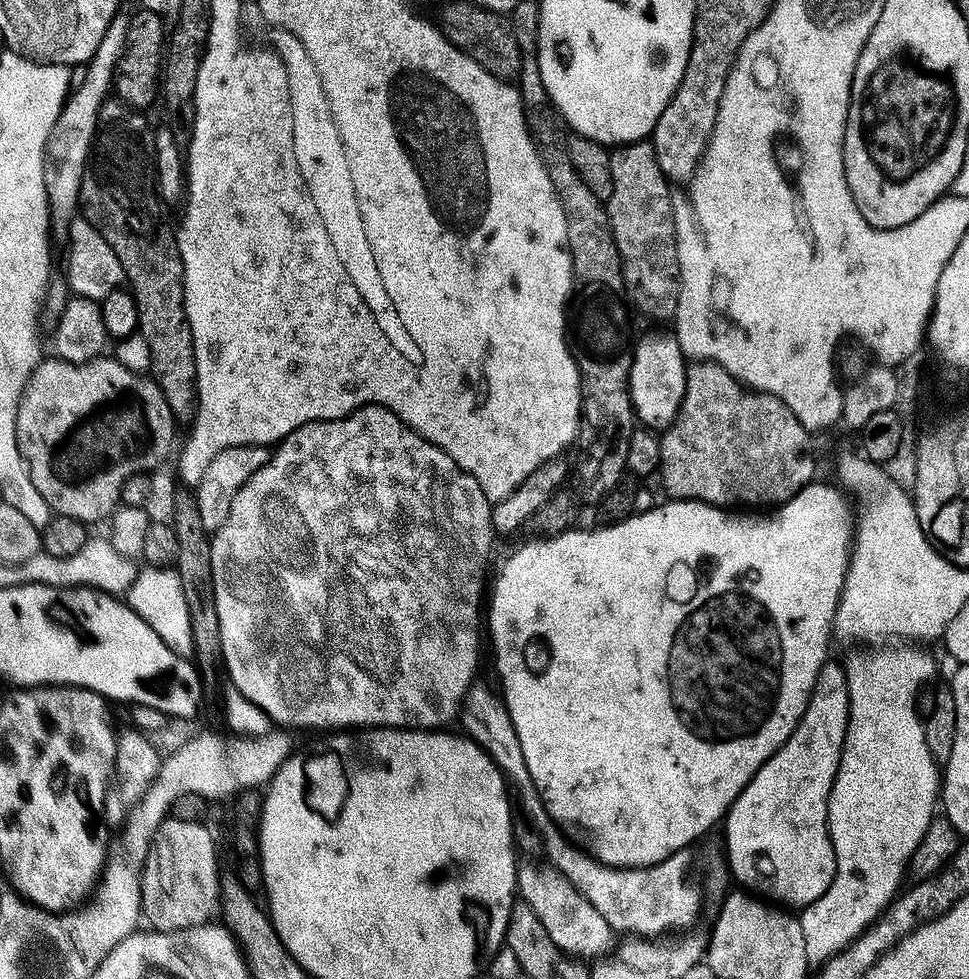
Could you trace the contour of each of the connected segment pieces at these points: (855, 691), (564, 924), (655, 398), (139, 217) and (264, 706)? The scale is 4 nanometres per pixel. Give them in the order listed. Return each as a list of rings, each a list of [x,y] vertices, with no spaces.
[[[876,646],[873,652],[860,652],[857,654],[856,658],[846,664],[846,671],[848,674],[848,692],[851,694],[851,708],[850,714],[848,715],[848,729],[846,730],[846,738],[844,739],[844,745],[842,746],[842,758],[840,759],[840,765],[838,766],[838,774],[834,778],[834,786],[830,790],[830,798],[828,799],[828,831],[832,834],[832,845],[834,846],[834,852],[836,854],[836,876],[832,879],[832,884],[826,890],[826,894],[822,894],[822,898],[818,898],[814,901],[813,904],[807,905],[799,913],[799,919],[801,922],[802,930],[805,932],[806,938],[806,948],[808,950],[809,957],[816,958],[816,956],[820,956],[819,958],[827,958],[829,956],[835,956],[838,952],[843,952],[845,948],[848,947],[849,943],[856,939],[857,936],[860,935],[861,932],[864,931],[865,928],[870,924],[876,923],[876,920],[880,917],[880,913],[884,911],[885,908],[888,907],[889,904],[892,903],[893,900],[896,899],[898,893],[901,891],[902,883],[900,884],[900,879],[903,878],[904,872],[906,876],[906,869],[909,867],[910,861],[912,859],[912,855],[914,854],[914,850],[918,846],[918,842],[922,842],[922,834],[926,834],[926,826],[934,819],[934,811],[932,812],[932,803],[937,803],[938,793],[942,788],[942,772],[938,767],[938,763],[932,756],[930,750],[927,748],[926,744],[926,734],[924,733],[924,720],[922,716],[916,713],[916,691],[920,688],[920,683],[923,682],[924,679],[928,676],[928,656],[923,652],[923,647],[920,646],[908,646],[912,648],[880,648],[884,646]]]
[[[544,864],[519,865],[516,874],[519,897],[538,914],[550,938],[560,945],[562,952],[576,958],[602,955],[612,944],[614,929],[564,873],[559,872],[555,866]]]
[[[650,330],[644,331],[636,341],[635,354],[631,362],[631,376],[628,379],[632,407],[636,409],[637,419],[648,429],[663,430],[673,423],[677,412],[681,408],[682,398],[685,396],[685,378],[687,376],[687,359],[681,344],[673,331]]]
[[[119,98],[105,99],[96,122],[96,136],[92,139],[92,152],[84,170],[80,187],[79,211],[83,219],[90,221],[106,238],[106,242],[118,254],[127,283],[138,306],[138,334],[146,338],[150,346],[150,375],[162,390],[172,415],[184,422],[196,410],[196,355],[194,338],[184,305],[184,263],[178,250],[174,224],[168,221],[166,205],[160,199],[156,187],[156,161],[154,159],[154,132],[148,129],[148,120],[143,111],[131,108]]]
[[[365,404],[365,405],[364,405],[364,407],[362,407],[362,408],[358,408],[358,409],[356,409],[356,411],[355,411],[355,412],[352,412],[352,413],[350,413],[350,415],[349,415],[349,416],[346,416],[346,417],[344,417],[344,419],[342,419],[342,420],[312,420],[312,421],[310,421],[310,422],[309,422],[309,424],[303,424],[303,425],[302,425],[302,426],[298,426],[298,427],[297,427],[297,428],[296,428],[296,429],[295,429],[295,430],[294,430],[294,431],[292,431],[292,433],[290,433],[290,435],[288,435],[288,436],[285,436],[285,437],[284,437],[284,439],[283,439],[283,440],[281,440],[281,441],[279,441],[279,443],[277,443],[277,444],[276,444],[276,445],[275,445],[275,448],[274,448],[274,451],[273,451],[273,452],[272,452],[272,453],[271,453],[271,455],[269,455],[269,458],[268,458],[268,460],[267,460],[267,461],[266,461],[266,462],[265,462],[265,463],[264,463],[264,464],[263,464],[263,465],[262,465],[262,467],[261,467],[261,468],[259,468],[259,470],[257,470],[257,471],[256,471],[256,472],[255,472],[255,474],[253,474],[253,475],[252,475],[252,477],[250,477],[250,479],[249,479],[249,480],[248,480],[248,481],[247,481],[247,482],[245,482],[245,483],[244,483],[244,484],[243,484],[243,485],[242,485],[242,487],[241,487],[241,488],[240,488],[240,489],[239,489],[239,490],[238,490],[238,494],[237,494],[237,495],[236,495],[236,497],[235,497],[235,498],[234,498],[234,502],[233,502],[233,503],[232,503],[232,505],[231,505],[231,506],[230,506],[230,514],[229,514],[229,515],[228,515],[228,517],[227,517],[227,518],[226,518],[226,522],[225,522],[225,523],[224,523],[224,525],[222,525],[222,527],[220,527],[220,528],[219,528],[219,530],[218,530],[218,531],[217,531],[217,532],[216,532],[216,533],[215,533],[215,534],[214,534],[214,535],[213,535],[213,536],[212,536],[212,537],[211,537],[211,542],[212,542],[212,600],[213,600],[213,601],[214,601],[214,602],[215,602],[215,603],[216,603],[216,609],[217,609],[217,610],[218,610],[218,626],[219,626],[219,627],[220,627],[220,656],[221,656],[221,657],[222,657],[222,664],[223,664],[223,660],[224,660],[224,664],[225,664],[225,666],[226,666],[226,667],[228,667],[228,676],[229,676],[229,678],[230,678],[230,679],[232,679],[232,684],[231,684],[231,687],[232,687],[232,688],[233,688],[233,689],[235,689],[235,691],[237,691],[237,692],[241,692],[241,693],[242,693],[242,694],[243,694],[243,696],[245,696],[245,697],[246,697],[246,698],[250,698],[250,702],[254,702],[254,703],[255,703],[255,704],[256,704],[256,705],[258,705],[258,707],[260,707],[260,708],[261,708],[261,709],[262,709],[262,710],[263,710],[263,711],[264,711],[264,714],[265,714],[265,717],[267,717],[267,719],[268,719],[268,720],[269,720],[269,721],[272,721],[272,720],[277,720],[277,722],[278,722],[278,723],[280,723],[280,724],[277,724],[277,725],[280,725],[280,726],[283,726],[283,727],[284,727],[284,728],[285,728],[285,729],[288,729],[288,730],[297,730],[297,729],[296,729],[296,728],[332,728],[332,729],[328,729],[328,730],[356,730],[356,729],[359,729],[359,728],[360,728],[360,727],[361,727],[361,726],[383,726],[383,727],[385,727],[385,728],[411,728],[411,729],[413,729],[413,730],[440,730],[440,729],[443,729],[443,728],[444,728],[444,727],[445,727],[445,726],[448,726],[448,725],[451,725],[451,724],[448,724],[448,723],[450,723],[450,722],[451,722],[451,720],[453,720],[453,721],[455,721],[455,720],[456,720],[456,719],[457,719],[457,716],[458,716],[458,713],[459,713],[459,711],[460,711],[460,709],[461,709],[461,707],[462,707],[462,705],[463,705],[463,702],[464,702],[464,696],[465,696],[465,694],[466,694],[466,693],[467,693],[467,692],[468,692],[468,689],[469,689],[469,688],[471,688],[471,687],[472,687],[472,685],[473,685],[473,683],[474,683],[474,681],[475,681],[475,680],[476,680],[476,679],[477,679],[477,676],[476,676],[476,659],[478,659],[478,658],[479,658],[479,656],[480,656],[480,640],[481,640],[481,644],[482,644],[482,593],[483,593],[483,592],[484,592],[484,591],[485,591],[485,588],[486,588],[486,580],[485,580],[485,584],[484,584],[484,571],[486,571],[486,570],[487,570],[487,568],[488,568],[488,559],[490,559],[490,558],[491,558],[491,556],[492,556],[492,536],[493,536],[493,537],[494,537],[494,529],[493,529],[493,527],[492,527],[492,504],[491,504],[491,503],[490,503],[490,501],[489,501],[489,499],[488,499],[488,495],[487,495],[487,494],[486,494],[486,493],[485,493],[485,492],[484,492],[484,491],[483,491],[483,490],[482,490],[482,486],[481,486],[481,485],[480,485],[480,484],[479,484],[479,483],[478,483],[478,482],[477,482],[477,480],[475,480],[475,479],[474,479],[474,477],[472,477],[472,475],[471,475],[471,474],[470,474],[470,473],[468,473],[468,472],[467,472],[467,470],[466,470],[466,469],[465,469],[465,468],[459,468],[459,467],[458,467],[458,465],[457,465],[457,464],[456,464],[456,463],[455,463],[455,462],[454,462],[454,458],[450,458],[450,454],[446,454],[446,453],[445,453],[445,452],[443,452],[443,451],[442,451],[442,450],[441,450],[441,448],[440,448],[440,447],[439,447],[439,446],[438,446],[438,445],[436,445],[436,444],[432,444],[432,443],[431,443],[431,442],[430,442],[430,441],[429,441],[429,440],[428,440],[428,439],[427,439],[427,438],[426,438],[426,437],[424,437],[424,436],[419,436],[419,435],[418,435],[418,433],[416,433],[416,431],[414,431],[414,430],[413,430],[413,428],[412,428],[412,427],[410,427],[410,426],[409,426],[409,425],[408,425],[408,424],[406,424],[406,423],[404,423],[404,421],[403,421],[403,420],[401,420],[401,419],[400,419],[400,417],[399,417],[399,416],[395,416],[395,414],[393,414],[393,412],[392,412],[392,411],[390,411],[390,410],[389,410],[389,409],[388,409],[388,408],[383,408],[383,407],[382,407],[382,405],[380,405],[380,404]]]

